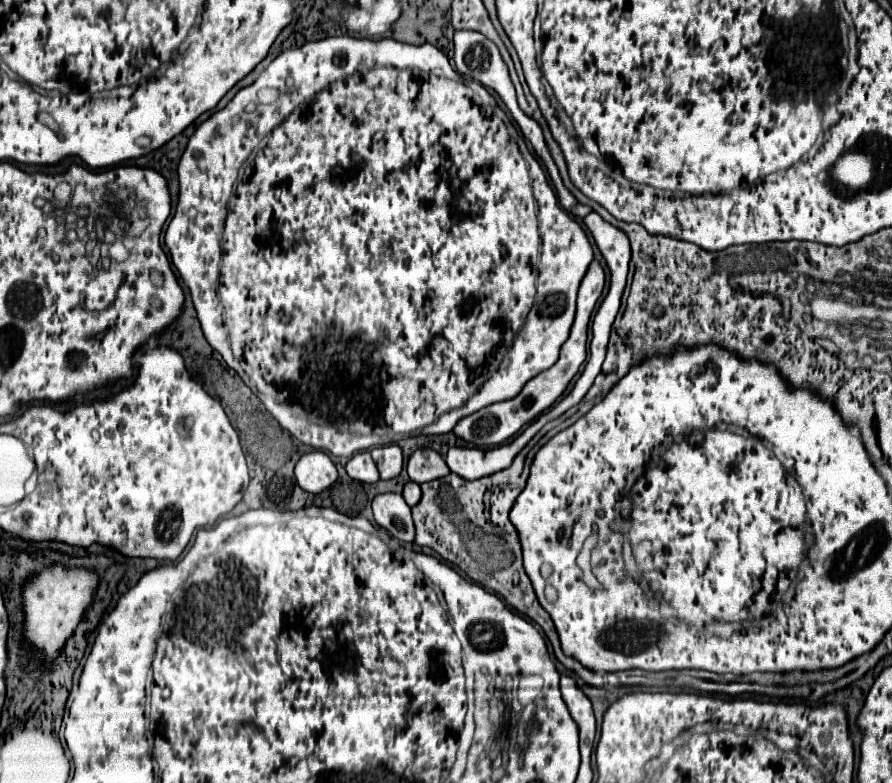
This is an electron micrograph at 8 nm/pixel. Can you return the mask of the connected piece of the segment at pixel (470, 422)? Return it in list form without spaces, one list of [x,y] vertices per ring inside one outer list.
[[[594,260],[586,272],[586,276],[582,278],[580,290],[578,290],[578,310],[576,310],[576,320],[572,324],[570,336],[568,340],[562,344],[560,348],[560,358],[558,362],[540,372],[538,376],[534,376],[532,380],[528,380],[528,384],[522,388],[522,392],[516,398],[504,400],[504,402],[496,402],[492,406],[486,406],[466,418],[462,418],[456,426],[454,426],[454,434],[460,436],[462,440],[466,440],[472,446],[484,448],[484,446],[494,446],[494,444],[502,444],[504,440],[512,438],[514,434],[518,434],[526,424],[530,424],[536,416],[540,416],[544,410],[548,410],[566,390],[566,386],[570,384],[570,380],[576,376],[576,372],[580,370],[584,358],[586,358],[586,332],[588,332],[588,322],[592,316],[592,310],[604,290],[604,270],[602,266]]]

